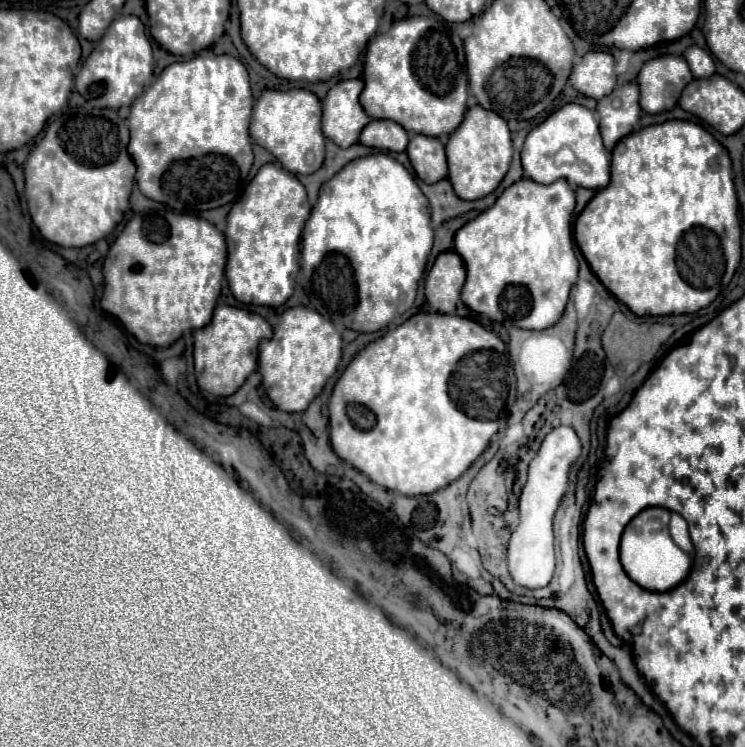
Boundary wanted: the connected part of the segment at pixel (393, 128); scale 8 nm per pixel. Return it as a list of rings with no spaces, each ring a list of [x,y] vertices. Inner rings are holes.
[[[370,120],[370,124],[362,130],[360,142],[370,148],[390,150],[390,152],[404,152],[408,144],[408,132],[398,128],[392,120]]]

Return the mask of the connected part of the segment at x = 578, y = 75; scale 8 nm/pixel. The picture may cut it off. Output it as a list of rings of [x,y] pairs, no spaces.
[[[588,52],[570,74],[570,86],[588,98],[600,100],[616,86],[614,58],[608,52]]]

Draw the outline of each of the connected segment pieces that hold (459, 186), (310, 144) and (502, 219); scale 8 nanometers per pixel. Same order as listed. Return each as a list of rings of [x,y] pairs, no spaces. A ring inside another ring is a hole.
[[[482,106],[468,108],[458,132],[454,132],[446,144],[446,158],[448,178],[458,198],[478,200],[488,196],[498,188],[512,160],[512,140],[506,120],[502,120],[496,112],[486,112]]]
[[[264,90],[254,104],[250,136],[262,148],[266,148],[288,172],[312,174],[324,162],[324,136],[320,130],[322,106],[320,100],[308,90]]]
[[[522,178],[506,188],[494,206],[464,224],[454,236],[454,250],[462,256],[468,272],[462,288],[462,302],[470,310],[484,314],[494,322],[510,320],[518,328],[530,330],[554,326],[562,318],[570,288],[578,278],[578,260],[574,254],[570,226],[574,204],[574,190],[566,180],[534,184],[534,180]]]

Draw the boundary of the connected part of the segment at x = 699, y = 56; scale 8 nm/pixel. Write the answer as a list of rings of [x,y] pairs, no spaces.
[[[690,46],[690,48],[684,52],[684,58],[686,58],[686,62],[690,64],[690,70],[694,72],[696,78],[712,76],[714,70],[716,70],[712,56],[710,56],[706,50],[698,48],[698,46]]]

